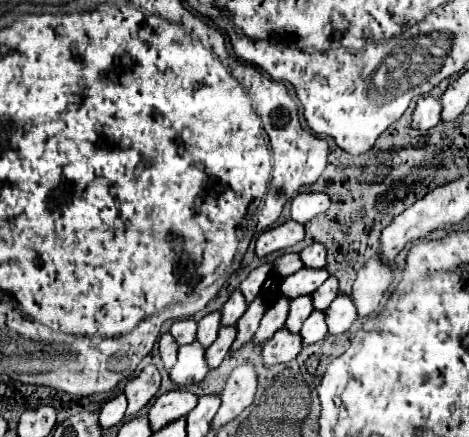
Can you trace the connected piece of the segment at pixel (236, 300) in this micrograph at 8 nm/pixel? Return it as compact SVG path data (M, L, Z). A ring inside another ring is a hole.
M234 290L228 298L228 302L222 306L220 312L220 326L234 326L236 320L244 314L246 304L244 304L244 296L240 296L240 290Z

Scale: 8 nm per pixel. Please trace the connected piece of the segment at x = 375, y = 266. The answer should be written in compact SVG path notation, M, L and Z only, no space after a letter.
M372 256L360 268L358 278L356 278L352 292L350 292L356 312L358 312L358 318L364 318L378 308L382 294L386 292L390 282L392 282L392 266L380 264L378 256Z

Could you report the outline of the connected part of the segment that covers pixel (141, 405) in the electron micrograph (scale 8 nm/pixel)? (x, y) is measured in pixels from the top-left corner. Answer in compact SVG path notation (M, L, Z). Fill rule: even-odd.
M146 366L138 376L134 376L126 388L124 388L124 396L128 400L128 410L126 410L126 418L136 416L138 412L142 412L154 398L154 394L160 388L160 372L156 370L156 366Z

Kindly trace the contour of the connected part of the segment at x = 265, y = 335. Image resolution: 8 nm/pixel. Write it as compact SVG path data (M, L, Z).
M278 298L276 304L266 310L266 314L264 314L264 318L262 318L262 322L260 322L260 328L256 330L254 340L252 340L254 348L258 348L258 346L262 346L264 342L268 342L268 340L274 336L274 332L284 326L284 316L288 316L288 314L286 314L286 312L288 312L288 304L290 304L290 302Z

